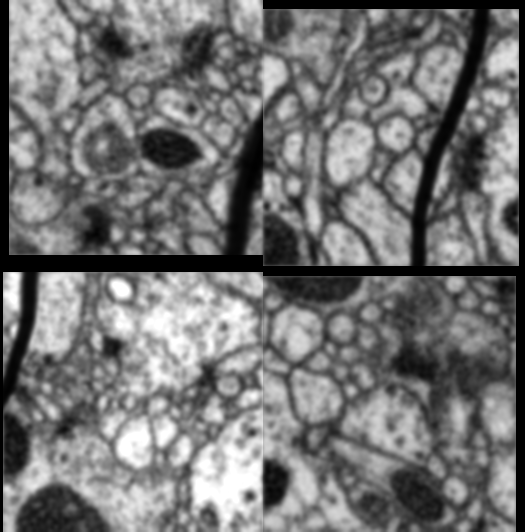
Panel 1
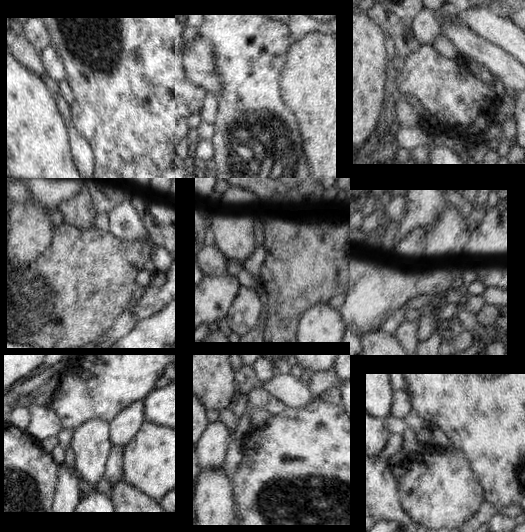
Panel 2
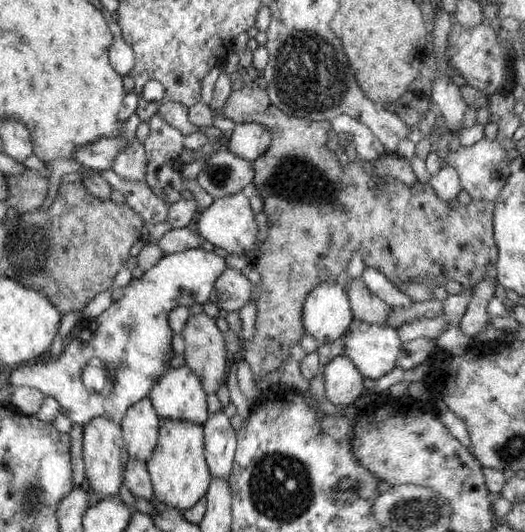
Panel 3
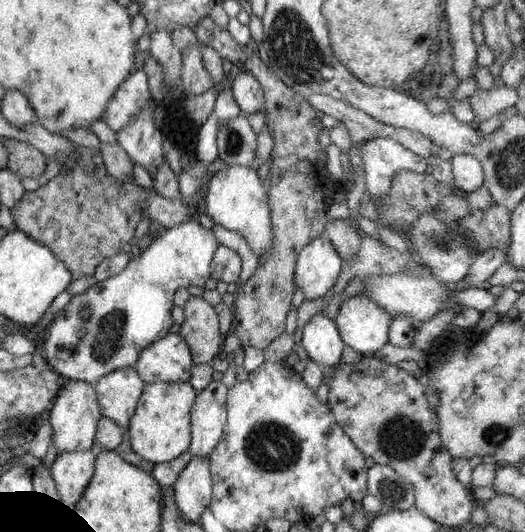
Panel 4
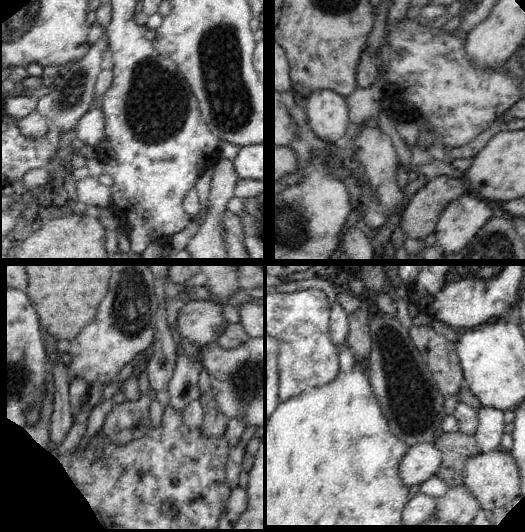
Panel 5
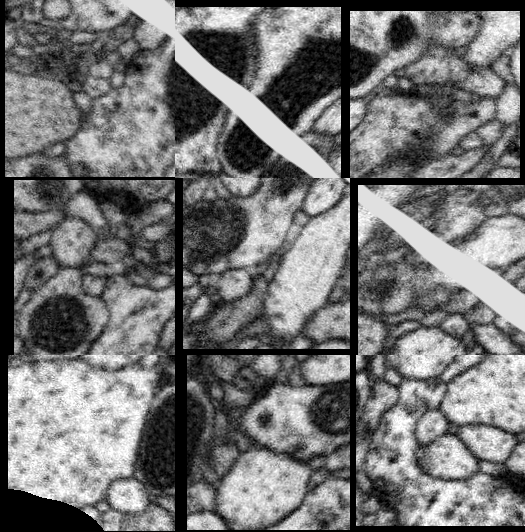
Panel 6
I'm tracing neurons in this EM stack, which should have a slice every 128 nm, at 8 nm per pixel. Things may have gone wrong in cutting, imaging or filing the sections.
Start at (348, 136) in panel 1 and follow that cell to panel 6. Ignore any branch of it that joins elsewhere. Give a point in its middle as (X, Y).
(445, 456)

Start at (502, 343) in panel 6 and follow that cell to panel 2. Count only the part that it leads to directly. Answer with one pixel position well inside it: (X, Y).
(212, 448)

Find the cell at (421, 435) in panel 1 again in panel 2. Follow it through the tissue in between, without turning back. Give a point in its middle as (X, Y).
(438, 489)

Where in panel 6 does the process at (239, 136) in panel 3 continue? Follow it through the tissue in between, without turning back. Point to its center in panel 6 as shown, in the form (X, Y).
(73, 241)

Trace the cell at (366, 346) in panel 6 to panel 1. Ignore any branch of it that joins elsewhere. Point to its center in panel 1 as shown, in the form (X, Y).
(444, 75)

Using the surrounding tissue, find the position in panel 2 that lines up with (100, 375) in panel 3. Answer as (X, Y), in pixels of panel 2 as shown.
(90, 393)

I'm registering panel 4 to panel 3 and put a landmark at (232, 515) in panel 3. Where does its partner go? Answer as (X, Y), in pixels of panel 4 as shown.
(217, 471)

